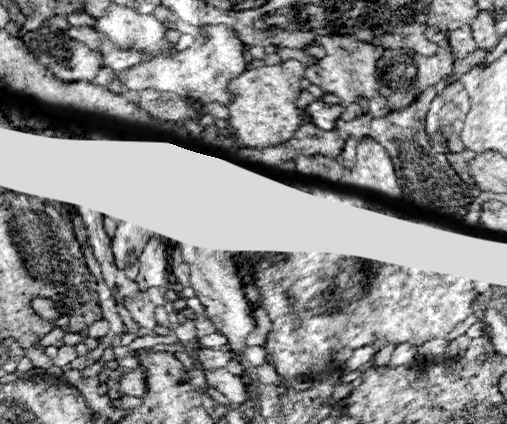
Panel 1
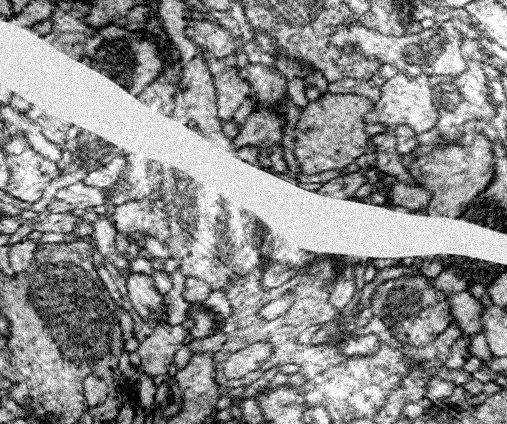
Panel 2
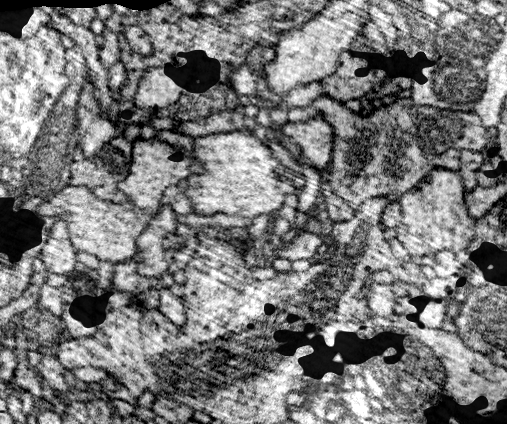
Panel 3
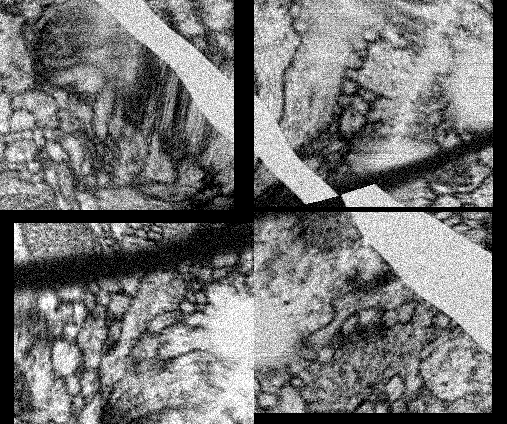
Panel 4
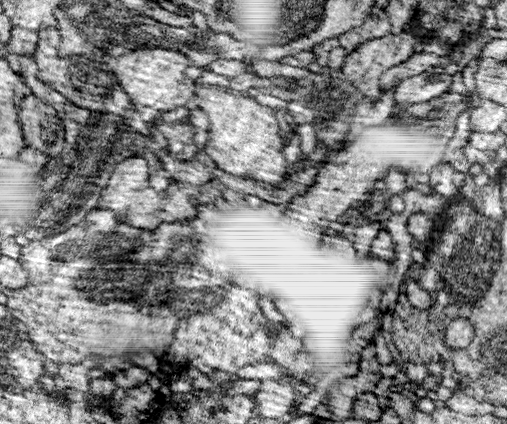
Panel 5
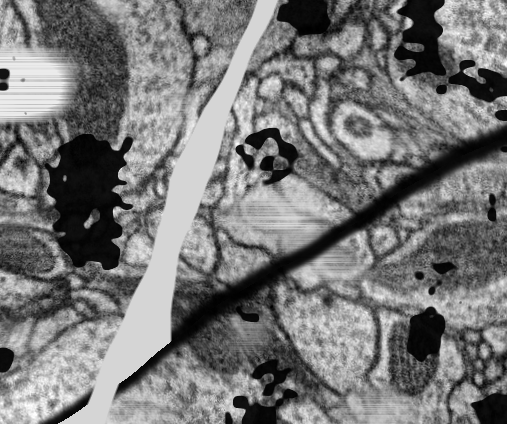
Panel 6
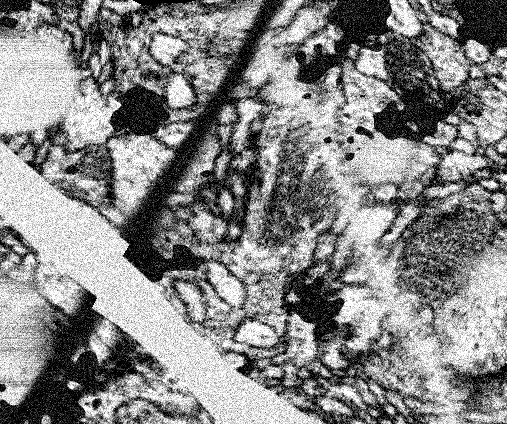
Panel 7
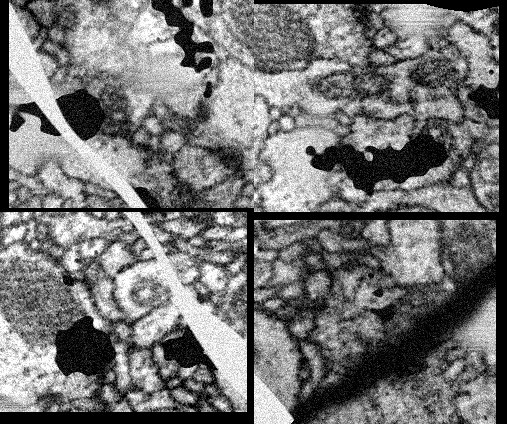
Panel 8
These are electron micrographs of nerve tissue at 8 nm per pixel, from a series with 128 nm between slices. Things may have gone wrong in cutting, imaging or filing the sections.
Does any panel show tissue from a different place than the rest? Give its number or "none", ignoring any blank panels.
6

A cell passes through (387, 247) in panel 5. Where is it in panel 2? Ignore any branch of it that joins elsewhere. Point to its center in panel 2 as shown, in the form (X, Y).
(103, 231)

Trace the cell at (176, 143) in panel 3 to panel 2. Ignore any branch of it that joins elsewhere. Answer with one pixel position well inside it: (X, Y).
(367, 89)

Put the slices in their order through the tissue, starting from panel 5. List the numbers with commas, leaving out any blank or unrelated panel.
5, 1, 8, 4, 2, 7, 3

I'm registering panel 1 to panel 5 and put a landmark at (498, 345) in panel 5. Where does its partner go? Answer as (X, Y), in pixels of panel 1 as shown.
(7, 317)

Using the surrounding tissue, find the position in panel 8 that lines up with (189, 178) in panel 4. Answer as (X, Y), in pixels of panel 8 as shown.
(239, 169)

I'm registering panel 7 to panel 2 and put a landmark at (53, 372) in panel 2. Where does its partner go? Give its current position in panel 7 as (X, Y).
(483, 302)

